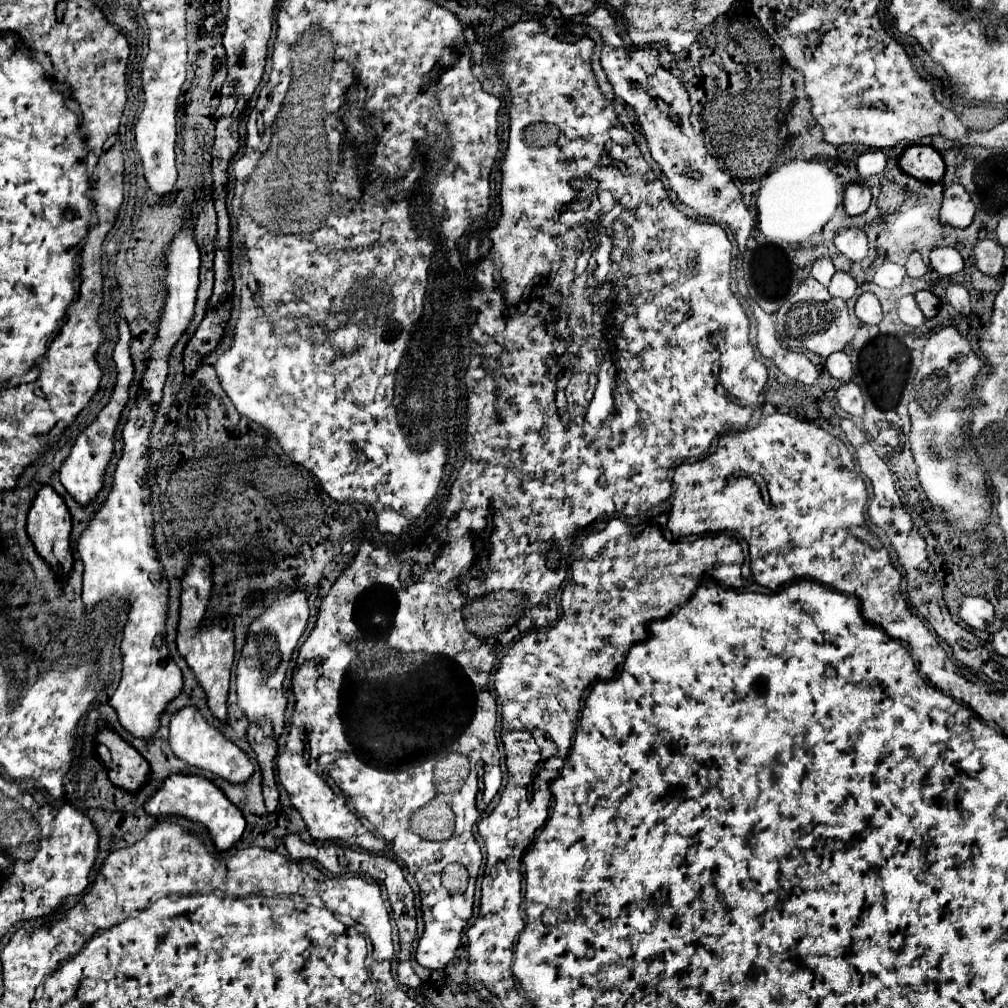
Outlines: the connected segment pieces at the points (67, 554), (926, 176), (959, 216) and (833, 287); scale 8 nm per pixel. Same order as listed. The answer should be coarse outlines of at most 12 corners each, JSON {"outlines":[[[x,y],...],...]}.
{"outlines":[[[50,485],[28,511],[28,537],[52,571],[72,567],[70,511]],[[906,147],[898,159],[904,173],[940,181],[944,161],[934,147]],[[958,183],[944,189],[940,223],[968,227],[974,205]],[[834,273],[828,293],[848,301],[858,283],[848,273]]]}

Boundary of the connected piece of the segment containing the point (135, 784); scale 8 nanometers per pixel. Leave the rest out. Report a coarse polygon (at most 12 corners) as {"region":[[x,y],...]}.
{"region":[[100,729],[114,765],[108,779],[138,793],[150,777],[144,757],[112,729]]}

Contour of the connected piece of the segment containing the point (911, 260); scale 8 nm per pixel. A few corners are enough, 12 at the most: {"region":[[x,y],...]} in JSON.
{"region":[[920,253],[908,257],[908,277],[922,277],[928,271]]}

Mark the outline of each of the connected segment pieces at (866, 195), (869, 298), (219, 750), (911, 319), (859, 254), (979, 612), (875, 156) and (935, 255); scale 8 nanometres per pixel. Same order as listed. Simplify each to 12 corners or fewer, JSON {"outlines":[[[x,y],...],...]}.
{"outlines":[[[852,183],[844,191],[844,209],[850,217],[866,213],[870,189]],[[862,293],[854,305],[860,323],[882,321],[880,301],[872,293]],[[198,713],[170,721],[170,747],[186,765],[234,785],[254,765]],[[914,295],[898,301],[900,321],[918,327],[926,321]],[[842,229],[834,237],[838,251],[852,263],[868,253],[860,229]],[[964,595],[960,619],[972,629],[986,629],[994,607],[982,597]],[[870,151],[858,157],[858,175],[868,179],[886,165],[882,151]],[[936,247],[930,267],[942,277],[964,269],[962,255],[954,247]]]}

